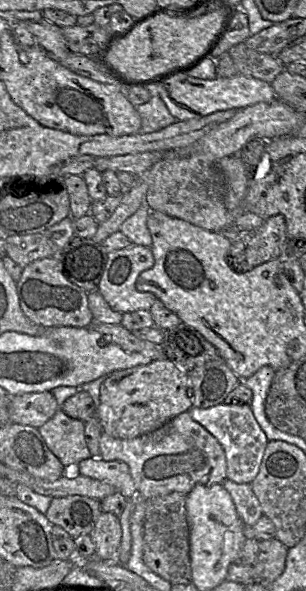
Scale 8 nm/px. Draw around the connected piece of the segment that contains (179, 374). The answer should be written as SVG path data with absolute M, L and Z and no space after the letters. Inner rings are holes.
M162 357L150 364L115 371L108 375L100 387L100 402L95 417L99 420L102 432L117 439L130 440L151 433L177 415L192 408L193 391L189 387L188 373L172 361Z

